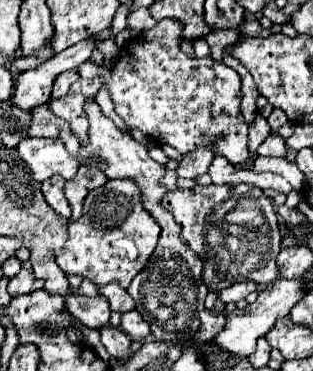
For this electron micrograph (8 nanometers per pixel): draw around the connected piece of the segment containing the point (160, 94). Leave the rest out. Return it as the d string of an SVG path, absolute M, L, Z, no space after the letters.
M161 20L145 32L145 36L139 38L139 58L131 54L123 54L111 74L107 78L97 76L97 78L79 78L69 92L63 98L51 100L49 108L55 116L67 120L71 124L73 134L79 138L79 142L87 142L87 118L83 112L83 104L87 98L95 98L97 90L101 86L109 88L111 100L115 104L115 112L125 120L127 126L139 128L143 134L153 138L159 144L169 144L181 154L187 154L195 150L201 144L215 144L213 150L215 154L225 156L231 164L243 164L245 154L247 154L247 124L241 116L239 104L241 104L241 78L233 68L227 68L223 62L213 62L211 58L189 58L185 52L179 48L181 42L181 24L173 20Z

